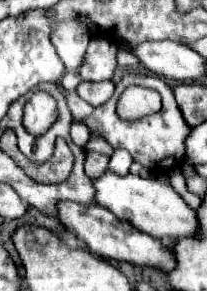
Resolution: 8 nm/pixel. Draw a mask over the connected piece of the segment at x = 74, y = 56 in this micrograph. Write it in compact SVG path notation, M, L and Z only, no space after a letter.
M54 23L54 35L52 43L60 55L60 59L66 65L66 71L76 73L78 67L82 65L86 47L90 41L90 33L82 23Z

